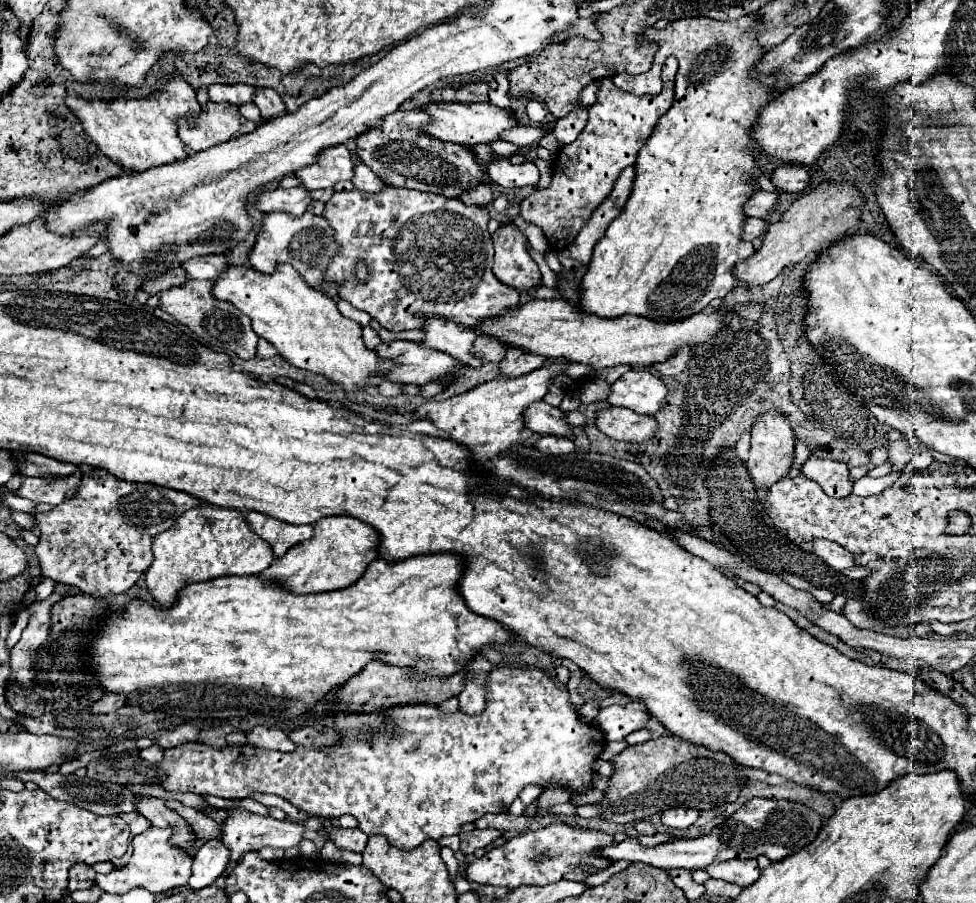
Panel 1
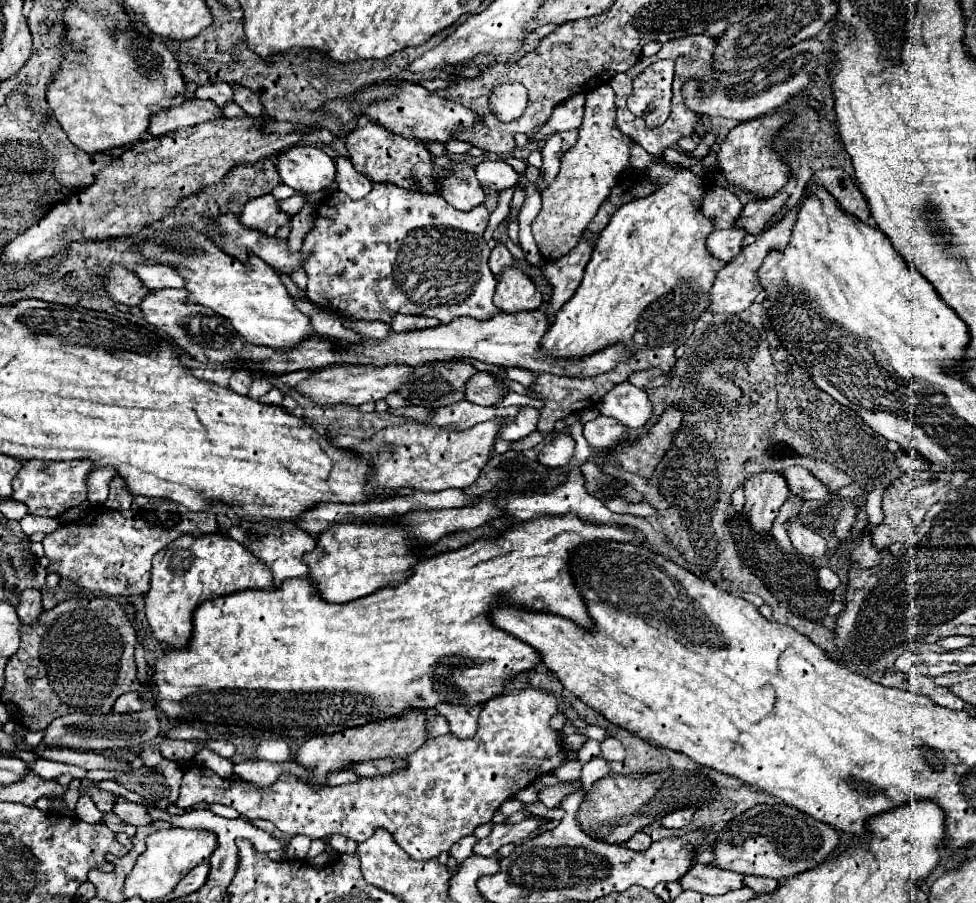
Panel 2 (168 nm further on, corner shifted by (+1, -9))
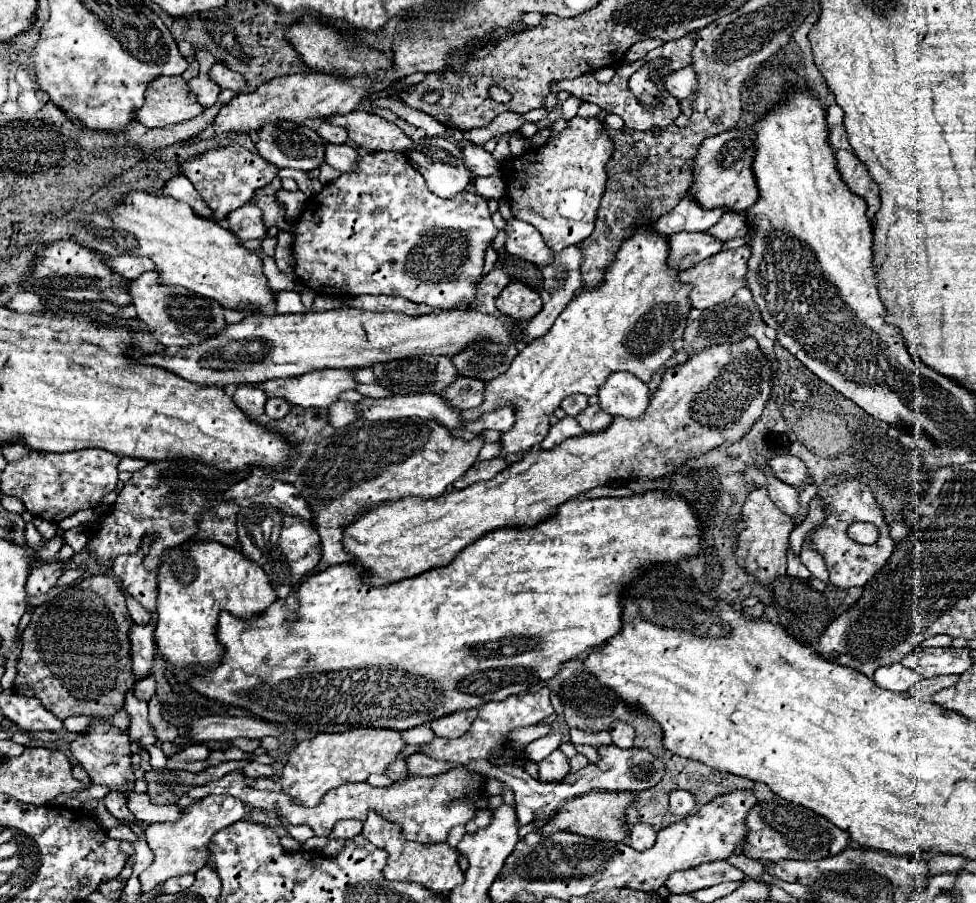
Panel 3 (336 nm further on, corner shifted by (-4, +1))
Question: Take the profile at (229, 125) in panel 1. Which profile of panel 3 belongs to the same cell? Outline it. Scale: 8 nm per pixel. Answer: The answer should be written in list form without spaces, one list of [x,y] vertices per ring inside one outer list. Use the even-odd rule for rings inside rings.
[[[159,77],[151,81],[145,93],[145,105],[137,111],[137,119],[145,127],[165,127],[197,117],[205,107],[189,93],[183,77]]]

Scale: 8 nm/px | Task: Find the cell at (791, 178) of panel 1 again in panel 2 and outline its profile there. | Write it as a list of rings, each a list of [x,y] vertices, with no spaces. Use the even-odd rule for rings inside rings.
[[[780,191],[772,199],[752,199],[744,205],[744,215],[740,215],[740,223],[736,223],[736,229],[744,229],[750,235],[758,235],[764,231],[766,223],[774,213],[778,213],[788,199],[788,193]]]

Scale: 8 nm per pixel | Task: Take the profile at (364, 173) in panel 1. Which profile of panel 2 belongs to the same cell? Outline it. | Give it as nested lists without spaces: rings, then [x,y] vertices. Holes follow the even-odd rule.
[[[346,157],[336,159],[336,185],[340,191],[344,191],[352,199],[362,199],[372,189],[372,181],[366,179],[364,175],[356,173],[350,159],[346,159]]]

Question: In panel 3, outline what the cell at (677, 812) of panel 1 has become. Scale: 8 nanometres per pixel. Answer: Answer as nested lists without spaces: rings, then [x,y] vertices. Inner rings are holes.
[[[671,791],[671,795],[669,795],[669,813],[671,815],[687,817],[687,815],[691,815],[693,807],[695,807],[695,799],[689,791]]]

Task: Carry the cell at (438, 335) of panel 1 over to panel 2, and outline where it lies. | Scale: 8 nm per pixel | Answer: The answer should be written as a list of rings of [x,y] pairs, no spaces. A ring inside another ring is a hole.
[[[396,313],[392,317],[390,327],[400,333],[400,331],[412,331],[412,329],[424,329],[424,327],[436,327],[438,321],[432,317],[422,317],[422,315],[400,315]]]

